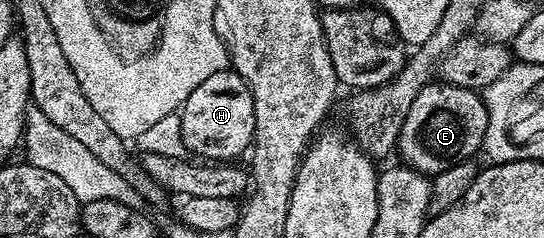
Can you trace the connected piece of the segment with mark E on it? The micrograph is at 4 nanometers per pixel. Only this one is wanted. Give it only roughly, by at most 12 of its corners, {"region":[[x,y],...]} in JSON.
{"region":[[431,82],[399,130],[396,155],[430,178],[473,160],[487,106]]}

